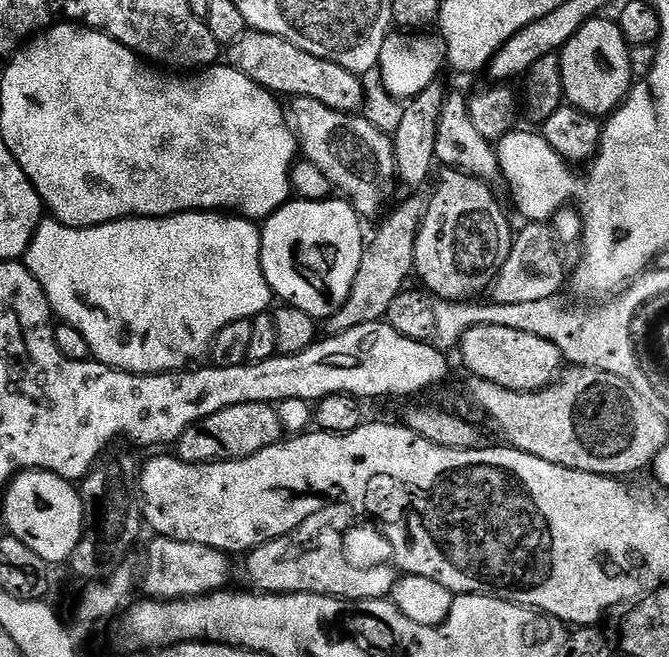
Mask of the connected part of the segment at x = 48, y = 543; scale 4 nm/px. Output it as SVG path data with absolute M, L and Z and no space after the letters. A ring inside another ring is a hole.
M21 472L3 493L7 535L30 546L49 566L71 561L84 533L84 507L77 485L53 472Z

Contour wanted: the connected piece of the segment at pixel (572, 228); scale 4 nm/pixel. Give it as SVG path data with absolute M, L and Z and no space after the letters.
M565 206L551 220L547 222L528 222L525 228L515 233L512 241L512 249L506 258L506 262L500 267L500 273L496 275L496 282L490 289L490 296L495 303L506 304L508 302L542 302L542 298L561 295L560 287L564 284L564 260L560 255L564 248L572 248L582 240L582 217L575 207Z

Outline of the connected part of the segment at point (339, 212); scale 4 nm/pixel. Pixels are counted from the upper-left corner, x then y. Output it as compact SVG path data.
M296 198L267 217L263 221L260 234L260 261L266 282L272 287L273 297L280 299L281 296L285 305L315 316L320 322L327 321L329 316L335 316L336 311L350 298L350 290L362 262L366 235L360 229L360 224L361 217L356 215L356 211L344 198Z

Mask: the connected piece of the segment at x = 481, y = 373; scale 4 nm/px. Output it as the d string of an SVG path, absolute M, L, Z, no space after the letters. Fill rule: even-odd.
M474 326L466 330L460 340L458 355L475 379L494 382L515 392L537 392L540 388L550 387L566 364L554 342L506 326Z

